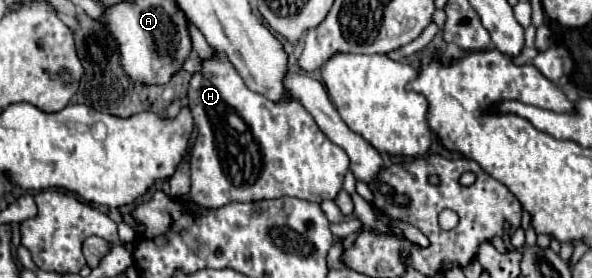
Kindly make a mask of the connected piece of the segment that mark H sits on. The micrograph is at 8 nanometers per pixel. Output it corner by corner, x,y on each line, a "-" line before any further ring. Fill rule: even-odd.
212,51
212,57
200,59
200,65
200,73
190,79
188,87
188,107
198,125
198,137
190,159
190,195
200,211
220,209
228,203
252,203
278,197
298,197
310,203
322,203
338,195
344,183
344,173
348,171
348,155
318,129
316,121
300,101
270,101
252,91
222,51
-
230,115
238,115
246,125
230,125

